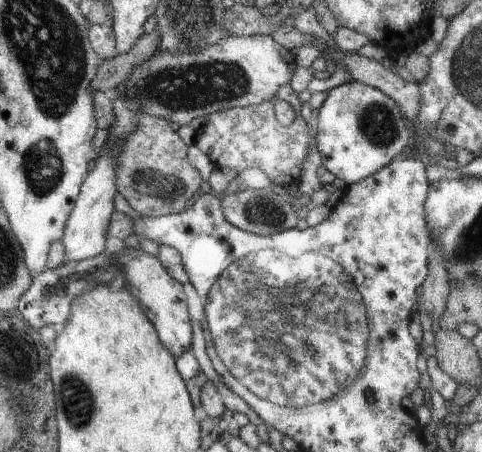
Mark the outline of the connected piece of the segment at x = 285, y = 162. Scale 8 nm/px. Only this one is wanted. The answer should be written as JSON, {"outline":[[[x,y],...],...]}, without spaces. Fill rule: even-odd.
{"outline":[[[285,83],[269,100],[249,106],[236,106],[207,116],[203,128],[195,131],[194,145],[217,168],[229,167],[237,174],[244,169],[255,169],[282,187],[297,184],[303,160],[311,145],[311,135],[300,115],[300,105],[298,94],[291,90],[289,83]],[[277,100],[283,100],[293,108],[295,119],[288,127],[282,127],[276,121],[273,106]]]}

